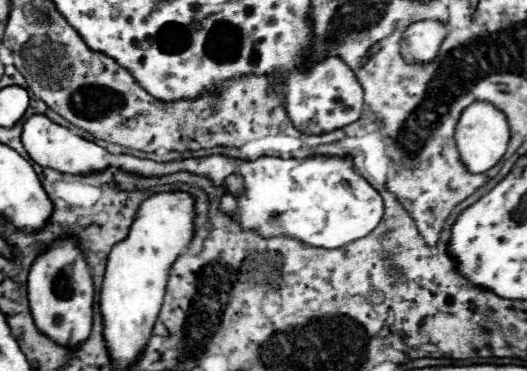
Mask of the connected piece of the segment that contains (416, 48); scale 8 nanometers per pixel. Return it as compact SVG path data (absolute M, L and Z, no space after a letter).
M440 21L412 23L400 41L400 53L408 63L430 63L436 59L438 47L446 35L446 25Z

